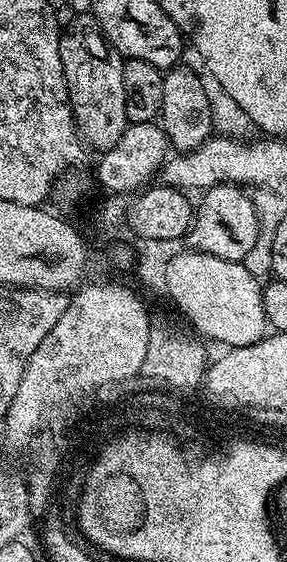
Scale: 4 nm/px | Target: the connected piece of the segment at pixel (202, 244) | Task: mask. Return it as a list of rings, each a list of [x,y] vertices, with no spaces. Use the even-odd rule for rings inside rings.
[[[220,184],[212,186],[200,198],[203,199],[199,204],[197,202],[191,227],[185,235],[186,245],[201,254],[217,256],[226,262],[246,263],[259,235],[259,214],[255,211],[254,197],[238,185]]]

